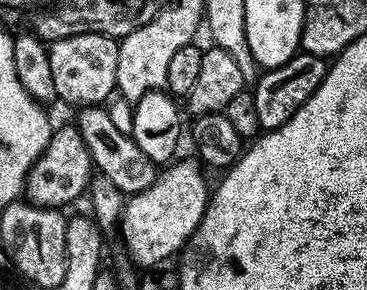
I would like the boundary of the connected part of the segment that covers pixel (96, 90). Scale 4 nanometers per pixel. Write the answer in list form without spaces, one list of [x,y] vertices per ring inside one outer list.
[[[78,33],[74,37],[56,39],[49,46],[50,73],[54,76],[56,99],[65,99],[68,103],[76,103],[80,107],[90,107],[103,104],[113,98],[116,91],[116,74],[118,73],[119,42],[102,33]]]

